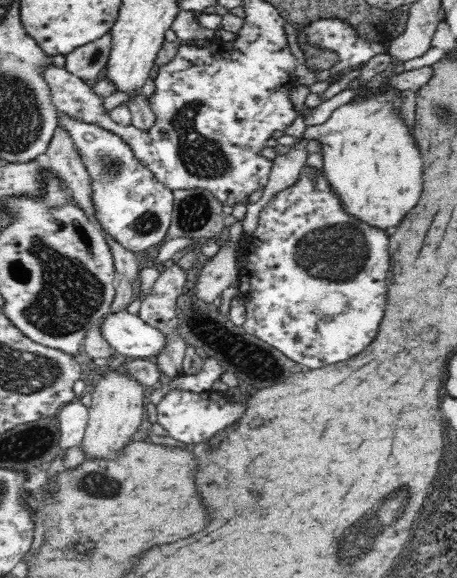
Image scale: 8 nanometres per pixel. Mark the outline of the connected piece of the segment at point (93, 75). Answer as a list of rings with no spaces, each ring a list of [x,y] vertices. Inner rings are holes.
[[[111,33],[105,34],[66,56],[64,68],[70,75],[92,85],[108,74],[111,46]]]

